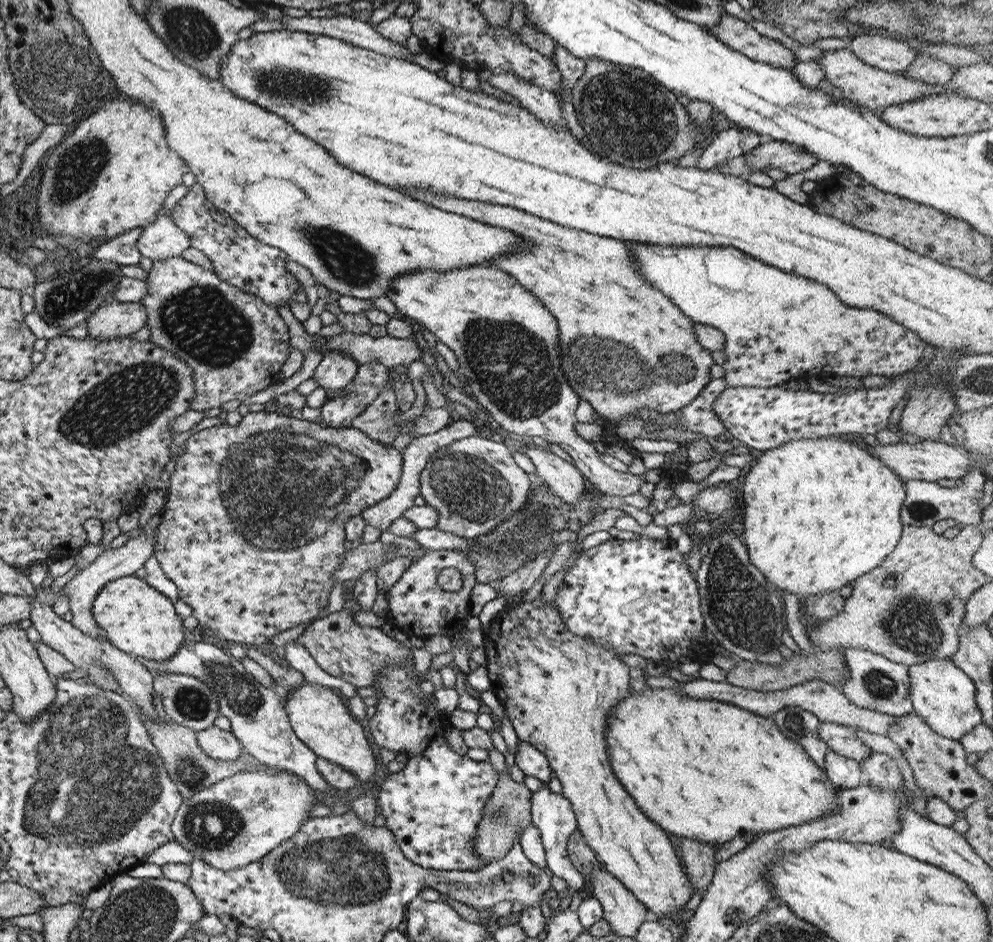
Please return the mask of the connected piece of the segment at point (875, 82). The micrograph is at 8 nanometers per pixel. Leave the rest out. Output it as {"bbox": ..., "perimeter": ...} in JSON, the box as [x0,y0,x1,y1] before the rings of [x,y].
{"bbox":[818,48,955,109],"perimeter":[[[850,48],[828,50],[819,56],[818,63],[825,71],[824,79],[828,79],[835,87],[842,88],[844,98],[850,99],[850,102],[862,106],[863,109],[884,108],[900,104],[900,102],[912,102],[916,98],[926,98],[932,94],[952,94],[955,92],[946,84],[924,83],[924,81],[912,79],[908,75],[900,75],[897,72],[885,71],[869,65],[860,57],[856,57]]]}

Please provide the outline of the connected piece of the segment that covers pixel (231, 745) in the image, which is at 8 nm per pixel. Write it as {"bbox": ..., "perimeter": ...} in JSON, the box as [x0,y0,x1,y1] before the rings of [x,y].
{"bbox":[196,726,243,761],"perimeter":[[[212,726],[196,733],[197,744],[204,750],[205,756],[222,761],[238,760],[243,745],[231,731],[220,730]]]}

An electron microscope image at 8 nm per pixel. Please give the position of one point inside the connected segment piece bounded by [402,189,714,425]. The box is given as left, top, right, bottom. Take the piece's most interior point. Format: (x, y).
(625, 346)

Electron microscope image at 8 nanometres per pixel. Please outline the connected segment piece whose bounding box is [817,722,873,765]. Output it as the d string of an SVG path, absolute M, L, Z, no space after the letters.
M821 722L817 732L820 738L824 739L829 750L846 758L852 758L860 765L864 764L864 760L873 752L850 727Z

